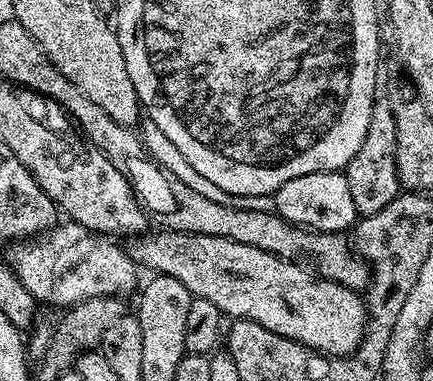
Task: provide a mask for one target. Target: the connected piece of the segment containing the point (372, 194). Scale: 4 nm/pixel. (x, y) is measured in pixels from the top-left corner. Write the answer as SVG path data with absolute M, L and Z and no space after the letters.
M385 98L376 99L369 114L369 130L365 130L365 142L347 163L345 175L349 182L349 194L353 194L353 206L360 217L385 210L401 191L397 174L397 122L393 118L393 106Z

